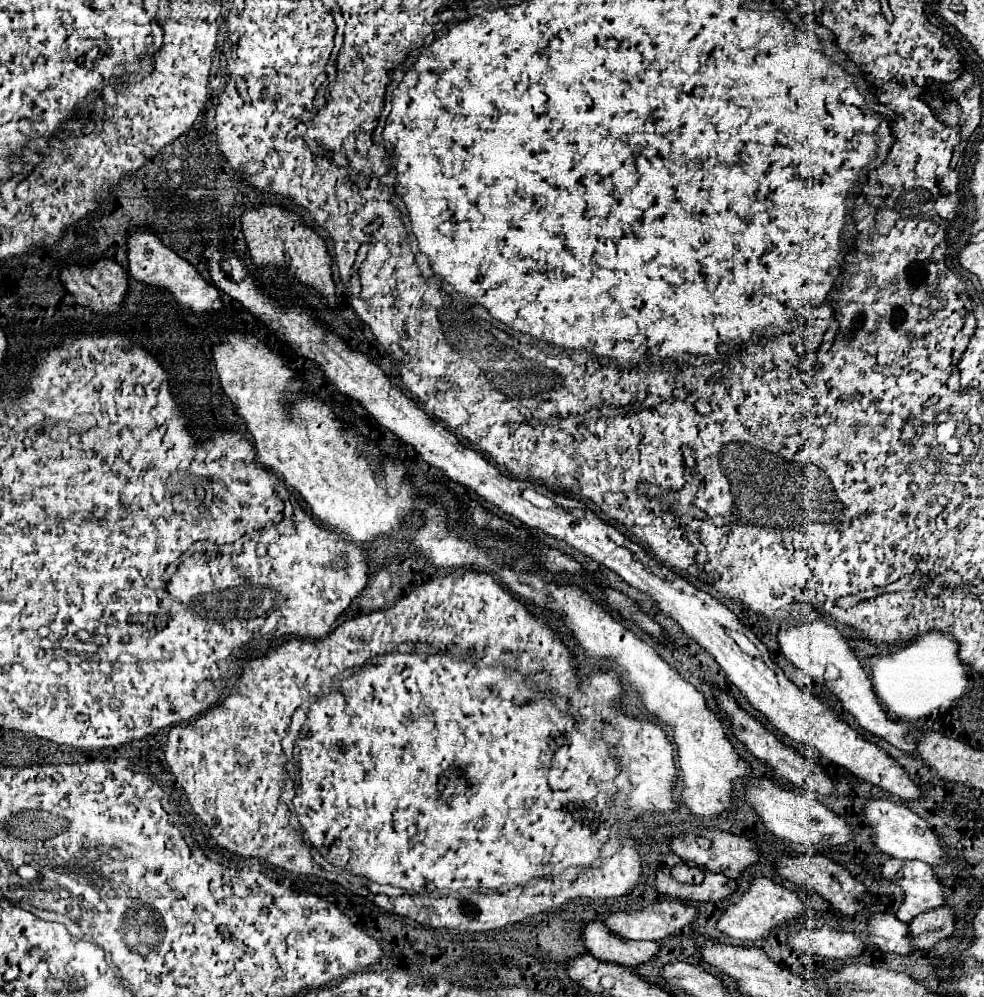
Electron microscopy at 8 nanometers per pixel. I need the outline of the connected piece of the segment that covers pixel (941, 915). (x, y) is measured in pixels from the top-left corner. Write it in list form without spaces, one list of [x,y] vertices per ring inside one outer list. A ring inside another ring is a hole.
[[[947,905],[935,911],[931,909],[909,923],[909,937],[917,947],[929,949],[935,941],[951,937],[955,933],[955,923],[955,913]]]

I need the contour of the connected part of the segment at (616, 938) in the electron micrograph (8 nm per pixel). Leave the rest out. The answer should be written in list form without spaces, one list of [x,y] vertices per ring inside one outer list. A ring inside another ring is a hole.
[[[599,921],[587,923],[581,931],[581,937],[593,957],[601,961],[613,961],[619,965],[627,965],[627,967],[647,963],[655,959],[659,953],[657,941],[627,941],[625,937],[613,933],[607,925]]]

